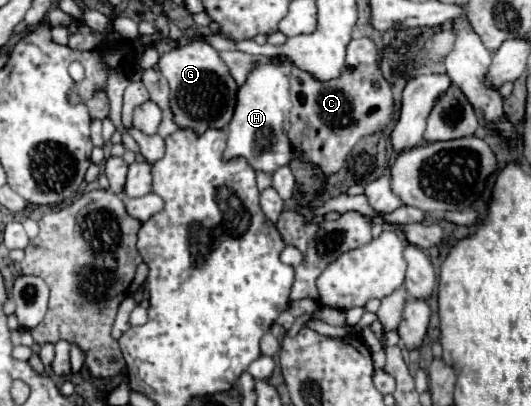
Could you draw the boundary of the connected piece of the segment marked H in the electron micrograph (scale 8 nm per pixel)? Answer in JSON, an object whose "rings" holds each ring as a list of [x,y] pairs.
{"rings":[[[276,59],[272,63],[256,63],[254,71],[246,77],[246,83],[238,87],[238,103],[234,109],[234,119],[228,127],[228,145],[224,159],[246,157],[256,171],[274,173],[278,167],[288,165],[288,113],[290,113],[290,59]]]}

